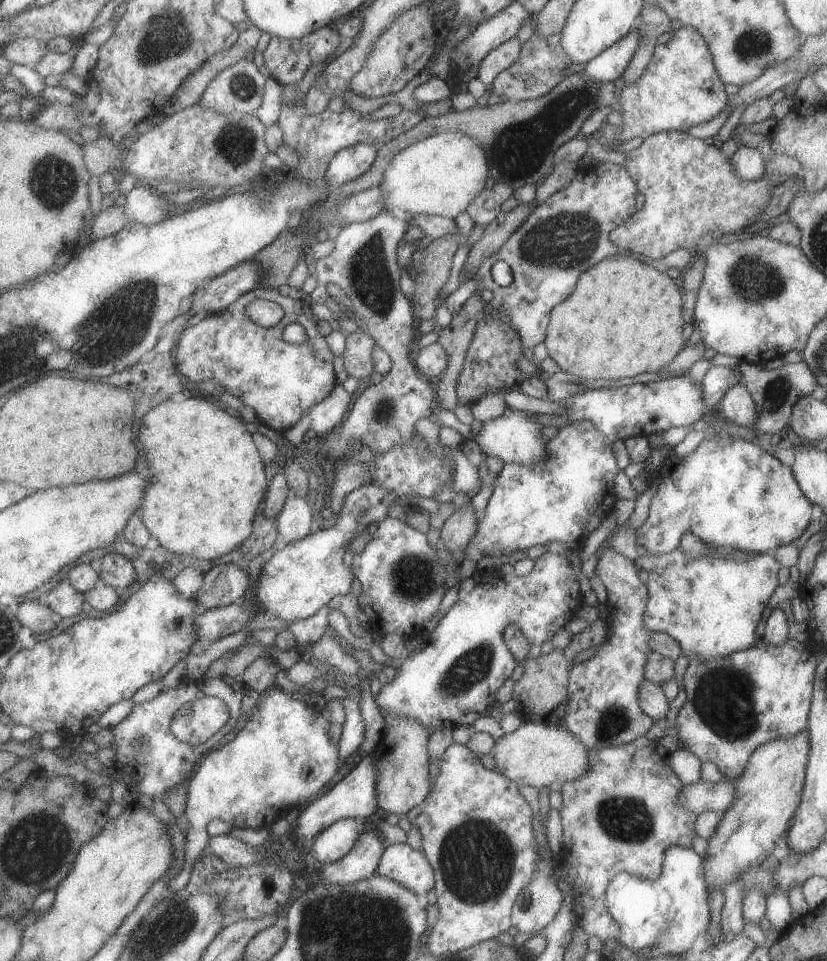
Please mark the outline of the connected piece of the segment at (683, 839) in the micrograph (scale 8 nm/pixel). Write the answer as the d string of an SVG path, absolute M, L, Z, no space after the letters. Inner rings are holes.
M645 736L639 737L630 743L607 747L604 749L590 749L589 750L589 770L586 774L579 775L577 779L567 781L562 786L561 794L563 796L563 808L559 814L561 815L561 823L563 826L563 847L566 854L564 856L564 865L569 868L570 880L572 881L572 890L577 891L575 894L575 912L577 912L577 923L588 936L599 937L601 942L607 939L617 939L619 936L619 925L606 909L605 890L610 880L618 875L621 871L629 873L630 875L641 877L647 880L655 880L660 875L662 868L662 858L667 847L679 845L682 847L690 847L691 839L696 835L694 829L694 822L697 815L689 812L687 809L681 808L677 804L678 792L683 786L679 777L670 769L668 758L670 753L666 752L666 756L659 756L657 744L647 739Z

